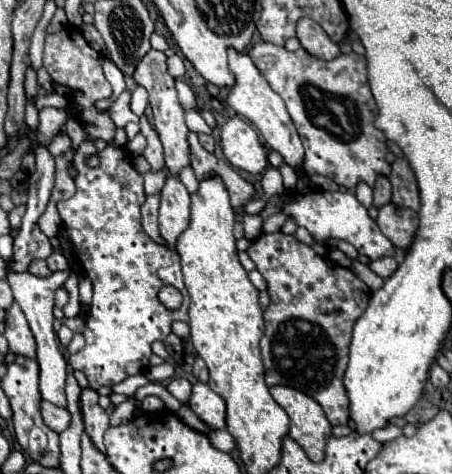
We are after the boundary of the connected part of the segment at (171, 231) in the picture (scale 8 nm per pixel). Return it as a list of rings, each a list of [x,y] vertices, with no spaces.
[[[167,176],[167,182],[161,190],[161,208],[159,208],[159,232],[167,246],[175,246],[177,238],[187,230],[191,222],[191,196],[181,184],[179,178]]]

